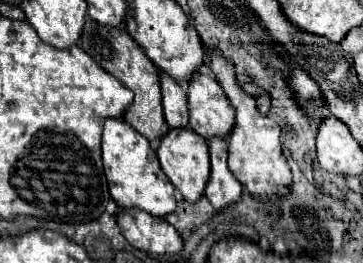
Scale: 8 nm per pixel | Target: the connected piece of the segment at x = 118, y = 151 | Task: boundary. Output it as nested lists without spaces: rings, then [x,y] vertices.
[[[110,118],[104,122],[102,160],[110,194],[118,202],[118,206],[140,208],[160,218],[176,210],[174,186],[162,172],[156,152],[150,148],[150,142],[120,118]]]

